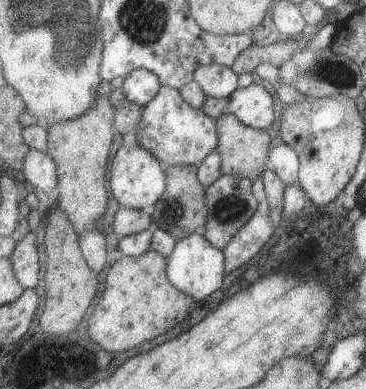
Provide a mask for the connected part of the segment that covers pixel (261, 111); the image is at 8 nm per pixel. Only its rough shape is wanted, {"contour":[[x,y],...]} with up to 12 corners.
{"contour":[[253,84],[226,98],[209,97],[204,110],[217,120],[236,114],[271,132],[279,120],[269,90]]}

